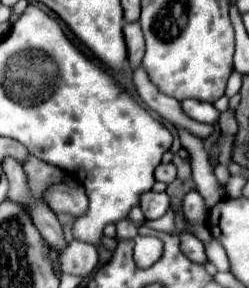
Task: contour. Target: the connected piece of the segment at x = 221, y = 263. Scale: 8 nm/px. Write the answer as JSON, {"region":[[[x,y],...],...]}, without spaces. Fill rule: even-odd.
{"region":[[[210,241],[206,245],[206,257],[216,265],[218,271],[230,271],[230,265],[228,265],[228,259],[226,259],[226,251],[218,241]]]}

